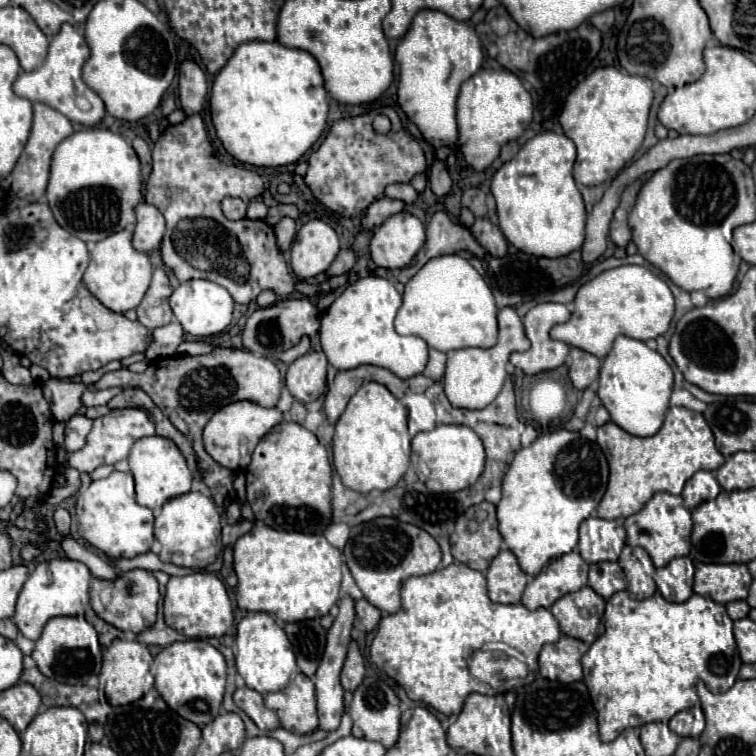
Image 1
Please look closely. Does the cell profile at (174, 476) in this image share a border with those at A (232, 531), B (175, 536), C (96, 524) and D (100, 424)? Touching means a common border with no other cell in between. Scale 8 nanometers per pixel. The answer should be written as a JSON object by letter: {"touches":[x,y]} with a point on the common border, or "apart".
{"A":"apart","B":{"touches":[173,498]},"C":{"touches":[135,494]},"D":{"touches":[137,440]}}

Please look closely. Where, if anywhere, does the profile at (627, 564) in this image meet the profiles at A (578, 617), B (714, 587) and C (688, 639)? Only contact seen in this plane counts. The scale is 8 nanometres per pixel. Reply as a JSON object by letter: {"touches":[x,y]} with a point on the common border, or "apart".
{"A":"apart","B":"apart","C":{"touches":[641,598]}}

